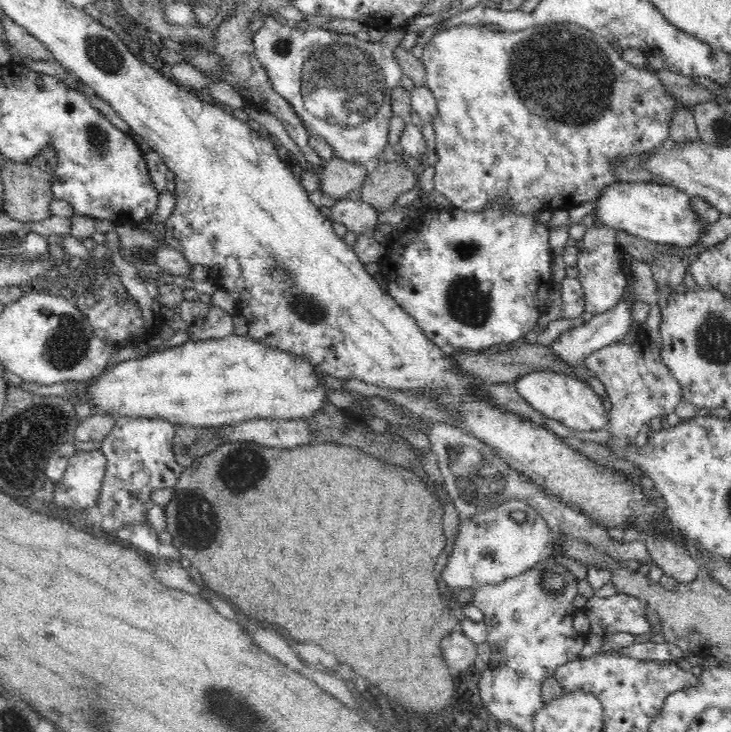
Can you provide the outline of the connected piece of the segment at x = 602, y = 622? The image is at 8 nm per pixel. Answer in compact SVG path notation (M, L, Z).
M614 594L608 598L592 596L580 609L591 624L590 631L611 636L616 632L652 634L650 623L646 619L648 608L646 601L628 594Z

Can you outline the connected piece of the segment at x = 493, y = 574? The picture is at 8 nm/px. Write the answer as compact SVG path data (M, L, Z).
M518 499L504 501L500 506L482 511L480 514L474 514L470 519L462 521L460 518L455 547L449 556L444 572L442 572L442 580L444 580L444 584L448 586L448 590L452 591L452 593L455 590L462 592L470 588L473 594L476 588L480 588L480 586L504 582L506 578L514 578L514 576L530 570L538 562L553 557L553 549L555 548L554 536L551 535L550 528L544 518L527 502Z

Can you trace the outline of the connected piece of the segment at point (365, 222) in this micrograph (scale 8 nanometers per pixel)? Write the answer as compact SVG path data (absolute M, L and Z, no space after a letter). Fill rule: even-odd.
M339 199L330 207L330 220L344 224L356 234L372 236L378 222L378 212L371 204L360 200Z

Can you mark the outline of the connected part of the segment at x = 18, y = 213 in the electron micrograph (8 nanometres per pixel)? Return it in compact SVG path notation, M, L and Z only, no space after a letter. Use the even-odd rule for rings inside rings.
M48 146L42 154L38 154L36 158L32 158L30 162L22 162L16 164L11 160L3 160L1 162L1 175L4 185L4 194L2 196L2 204L6 213L14 220L20 222L38 222L46 220L50 214L50 203L53 198L51 191L51 180L53 172L56 168L56 151Z

